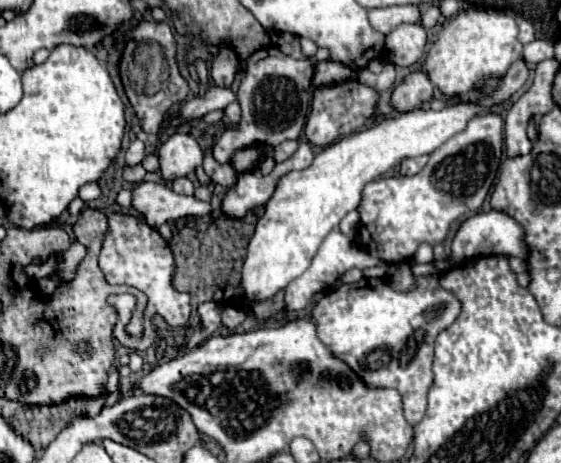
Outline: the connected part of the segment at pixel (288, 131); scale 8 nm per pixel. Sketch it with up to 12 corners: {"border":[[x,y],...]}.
{"border":[[278,47],[248,57],[242,119],[214,159],[298,139],[312,99],[314,59]]}

